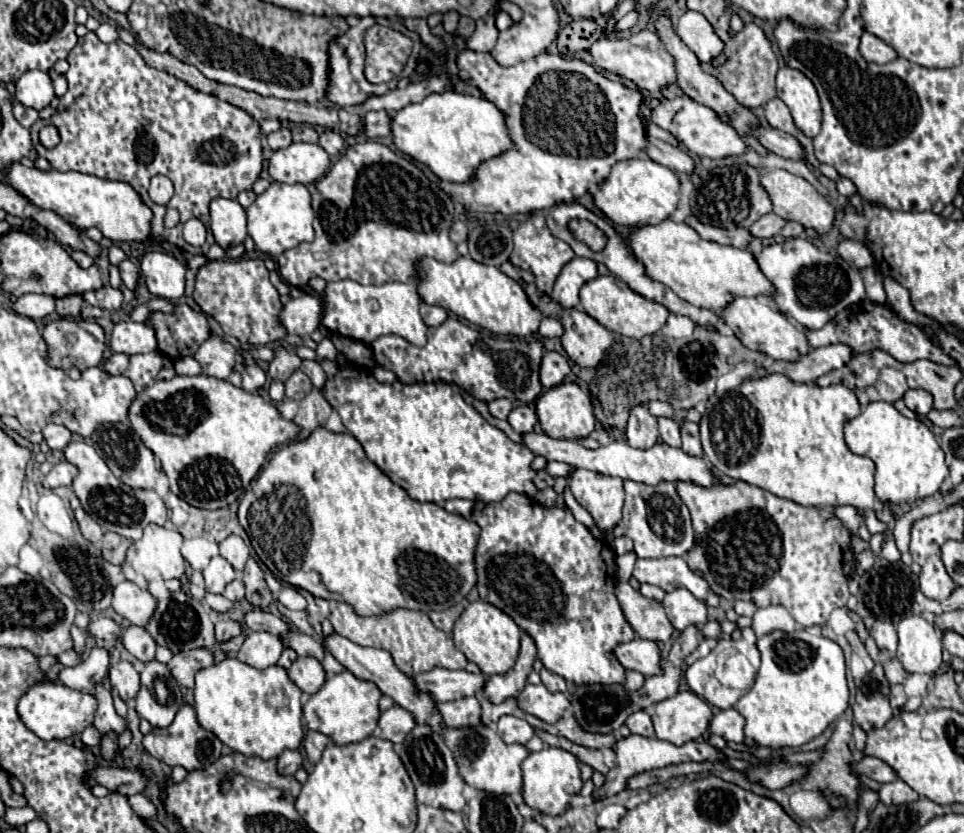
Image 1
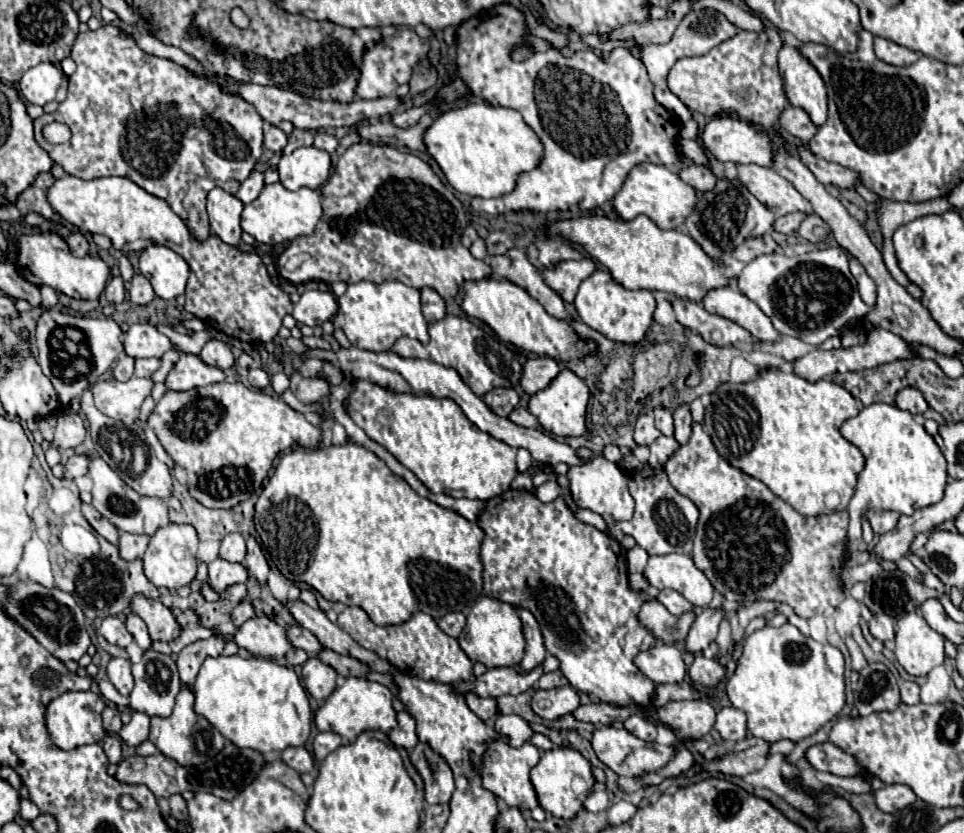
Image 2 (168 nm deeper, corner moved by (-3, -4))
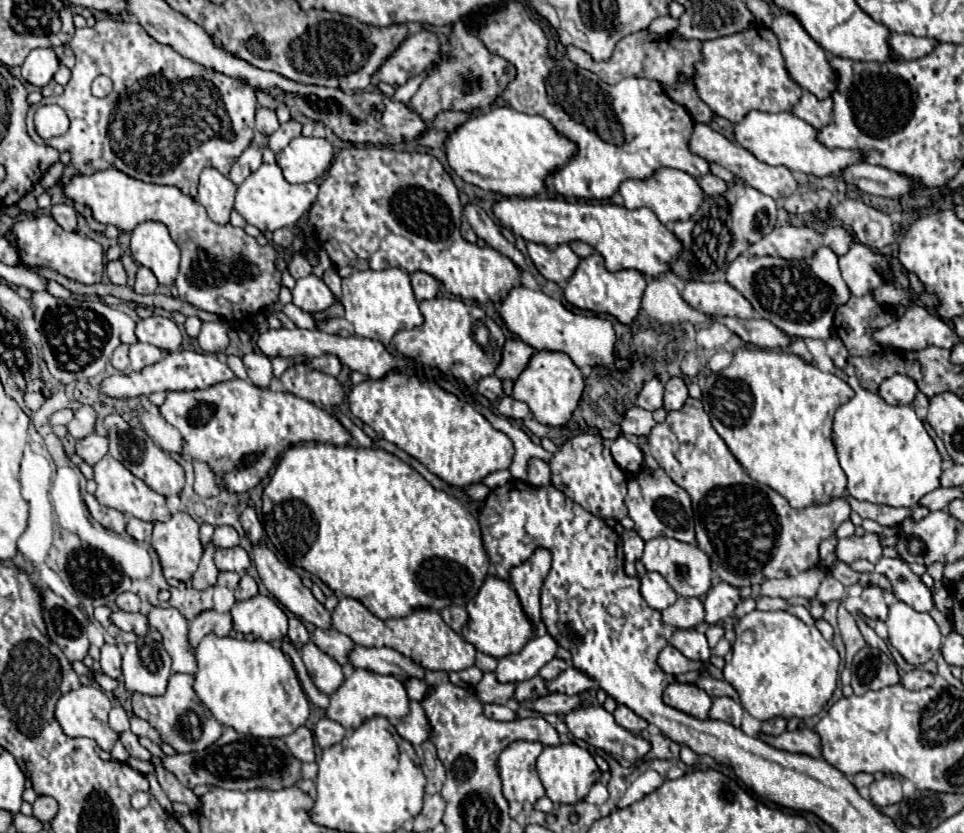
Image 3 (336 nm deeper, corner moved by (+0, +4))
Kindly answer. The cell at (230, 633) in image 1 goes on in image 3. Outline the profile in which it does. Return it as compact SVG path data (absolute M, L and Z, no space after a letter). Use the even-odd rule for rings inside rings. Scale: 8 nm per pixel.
M245 574L245 576L241 576L241 582L239 582L237 590L235 590L235 600L243 602L243 600L249 600L253 596L257 596L257 584L255 584L255 580L251 576Z

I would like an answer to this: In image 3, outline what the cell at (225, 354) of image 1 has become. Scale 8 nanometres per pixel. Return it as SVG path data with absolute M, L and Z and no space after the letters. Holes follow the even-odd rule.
M203 322L201 334L197 336L199 346L207 354L219 354L225 352L229 346L229 336L227 328L223 322Z

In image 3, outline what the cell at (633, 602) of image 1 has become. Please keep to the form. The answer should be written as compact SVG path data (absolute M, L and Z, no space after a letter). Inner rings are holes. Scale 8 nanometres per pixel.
M679 598L673 606L661 610L663 624L679 630L689 630L703 624L703 604L699 598Z

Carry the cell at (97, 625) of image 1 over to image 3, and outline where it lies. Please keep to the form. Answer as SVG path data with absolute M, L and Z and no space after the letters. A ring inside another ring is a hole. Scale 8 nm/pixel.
M115 610L115 612L111 612L111 622L119 628L119 630L123 630L123 632L135 632L135 634L139 634L139 636L145 636L147 632L149 632L149 624L147 624L147 620L145 620L145 616L143 614L131 614L131 612L123 612L123 610Z

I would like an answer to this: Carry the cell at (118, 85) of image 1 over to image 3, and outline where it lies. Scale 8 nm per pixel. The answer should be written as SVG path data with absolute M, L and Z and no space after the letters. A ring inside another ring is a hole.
M107 16L93 28L85 26L75 30L69 46L77 56L77 64L71 70L73 76L63 94L43 98L41 104L61 106L71 120L71 128L63 136L41 140L33 128L33 112L37 106L31 106L27 114L27 130L37 144L47 144L59 152L69 152L73 168L79 174L93 174L113 166L131 178L151 184L175 186L189 198L197 198L201 170L211 166L221 174L229 174L233 162L251 144L257 110L255 90L241 80L191 62L189 58L177 54L173 48L159 44L137 22L121 22ZM101 74L113 80L113 92L103 100L91 94L91 82Z

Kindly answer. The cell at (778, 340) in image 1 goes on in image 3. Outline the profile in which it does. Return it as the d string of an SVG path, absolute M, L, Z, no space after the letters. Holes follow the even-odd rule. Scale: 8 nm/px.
M689 282L681 296L695 310L707 316L735 316L735 318L755 318L751 302L727 282Z

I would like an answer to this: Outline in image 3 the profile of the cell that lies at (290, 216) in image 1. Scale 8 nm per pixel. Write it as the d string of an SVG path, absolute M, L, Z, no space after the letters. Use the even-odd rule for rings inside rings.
M263 164L253 176L249 176L239 188L235 196L235 210L245 218L247 224L259 228L261 232L279 230L279 228L291 228L295 222L307 214L311 204L317 200L317 184L289 184L281 168L277 164Z

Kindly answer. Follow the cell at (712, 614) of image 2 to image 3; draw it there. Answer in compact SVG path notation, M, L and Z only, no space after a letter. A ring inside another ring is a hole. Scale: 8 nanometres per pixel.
M719 582L717 586L713 586L707 596L705 596L705 622L707 624L717 624L723 618L727 618L733 608L739 602L739 588L733 588L725 582Z

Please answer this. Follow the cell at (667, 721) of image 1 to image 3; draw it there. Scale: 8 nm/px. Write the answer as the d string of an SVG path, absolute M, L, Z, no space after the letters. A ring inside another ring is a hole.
M681 682L669 684L663 692L663 702L699 720L705 720L711 710L711 698L707 696L707 692L701 692L701 688L693 684L681 684Z

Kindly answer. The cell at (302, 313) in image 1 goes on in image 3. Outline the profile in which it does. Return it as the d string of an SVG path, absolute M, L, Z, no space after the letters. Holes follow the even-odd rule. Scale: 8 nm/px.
M315 274L305 276L305 278L299 278L297 280L297 286L293 288L293 304L297 308L301 308L303 312L307 312L307 314L323 312L333 302L335 302L335 298L333 298L331 290Z

